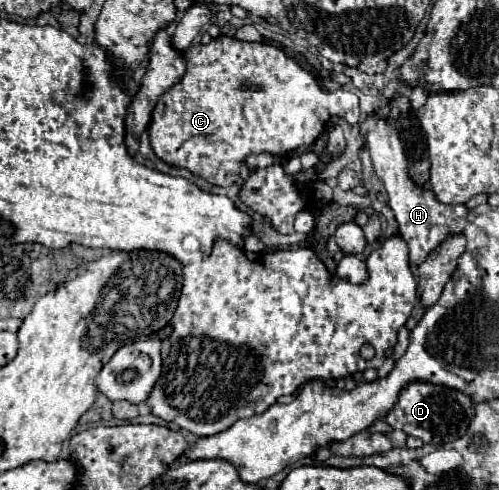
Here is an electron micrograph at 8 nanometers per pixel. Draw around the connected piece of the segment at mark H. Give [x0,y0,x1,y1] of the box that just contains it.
[362,96,468,266]

